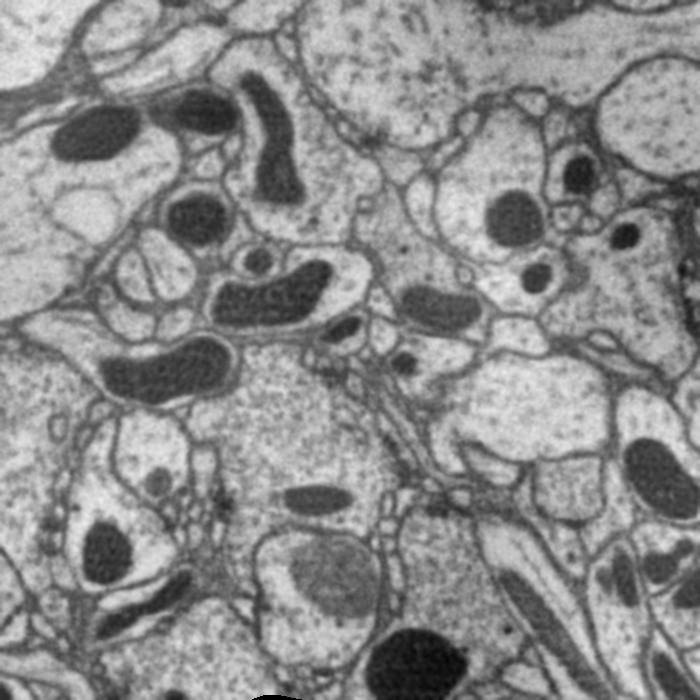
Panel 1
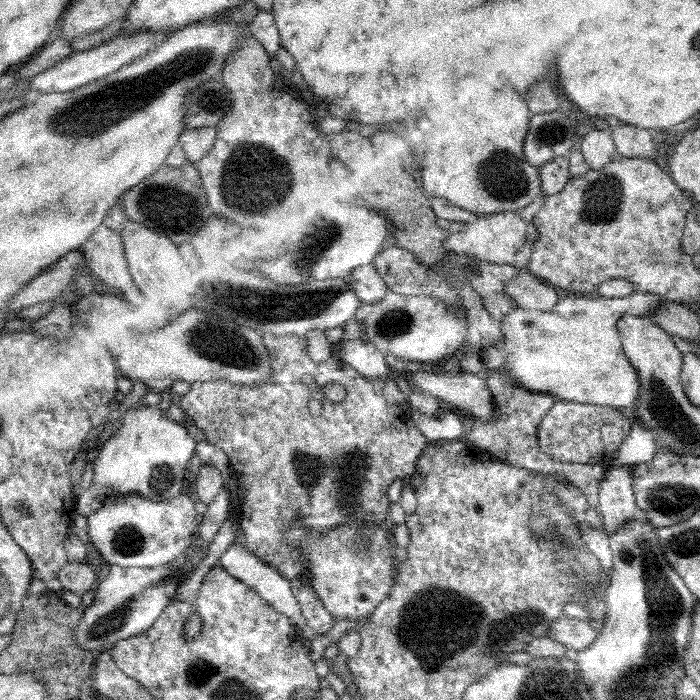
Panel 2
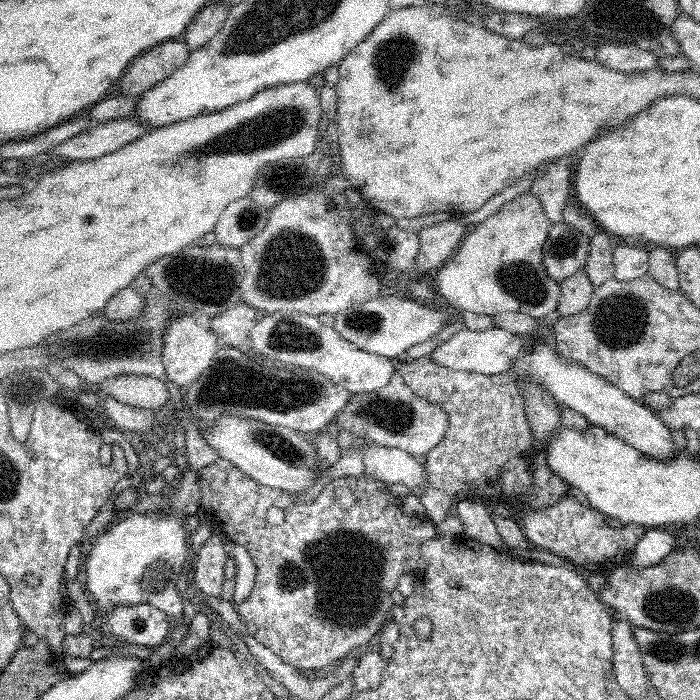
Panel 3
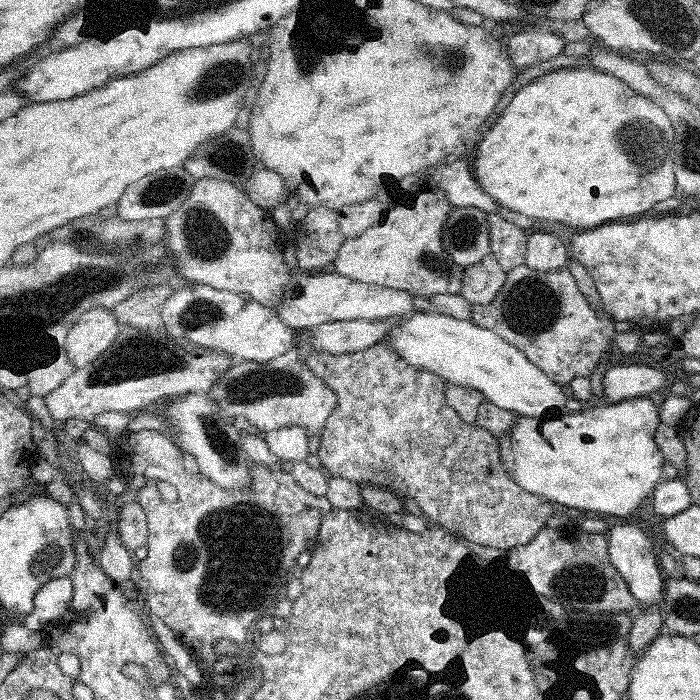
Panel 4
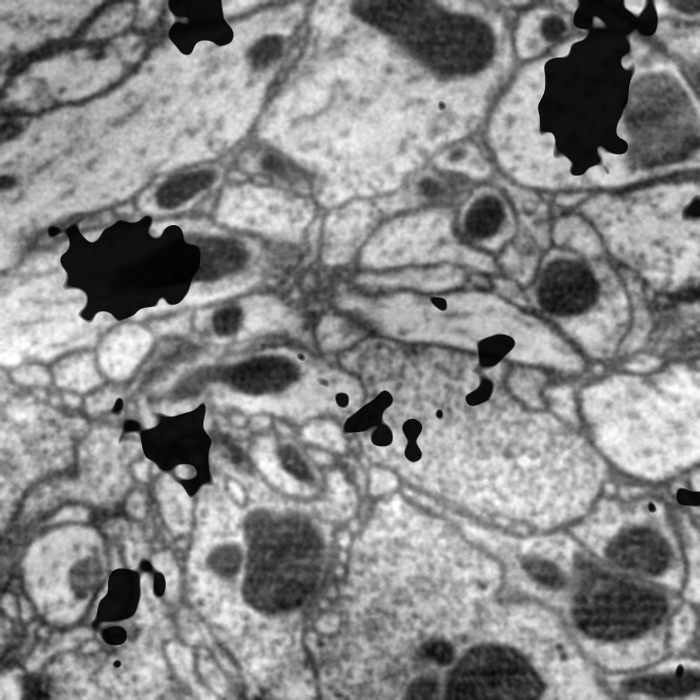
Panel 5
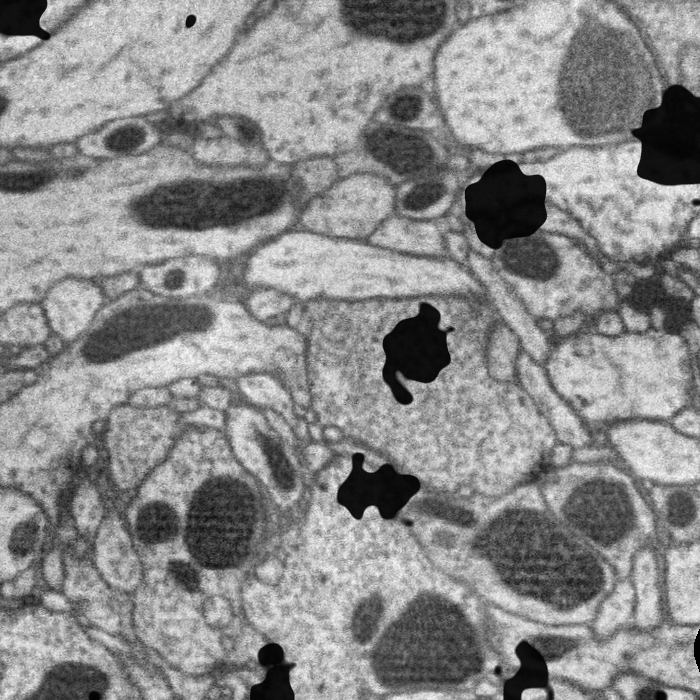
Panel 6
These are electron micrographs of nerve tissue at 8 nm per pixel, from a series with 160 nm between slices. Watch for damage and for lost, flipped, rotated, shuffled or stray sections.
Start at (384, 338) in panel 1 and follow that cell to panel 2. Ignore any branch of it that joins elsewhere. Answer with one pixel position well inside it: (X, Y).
(366, 280)

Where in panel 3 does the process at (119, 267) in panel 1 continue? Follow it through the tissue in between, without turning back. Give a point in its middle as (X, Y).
(129, 305)

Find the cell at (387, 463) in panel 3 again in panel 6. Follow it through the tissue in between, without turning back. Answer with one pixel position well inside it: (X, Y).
(263, 390)

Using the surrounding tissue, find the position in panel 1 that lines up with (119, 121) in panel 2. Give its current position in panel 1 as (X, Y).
(144, 131)

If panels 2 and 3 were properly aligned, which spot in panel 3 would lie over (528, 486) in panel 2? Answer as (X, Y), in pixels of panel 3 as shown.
(532, 592)

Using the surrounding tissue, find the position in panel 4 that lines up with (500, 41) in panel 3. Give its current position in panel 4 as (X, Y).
(419, 20)

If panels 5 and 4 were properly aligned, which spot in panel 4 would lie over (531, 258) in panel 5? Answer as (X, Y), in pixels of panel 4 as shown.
(497, 281)

